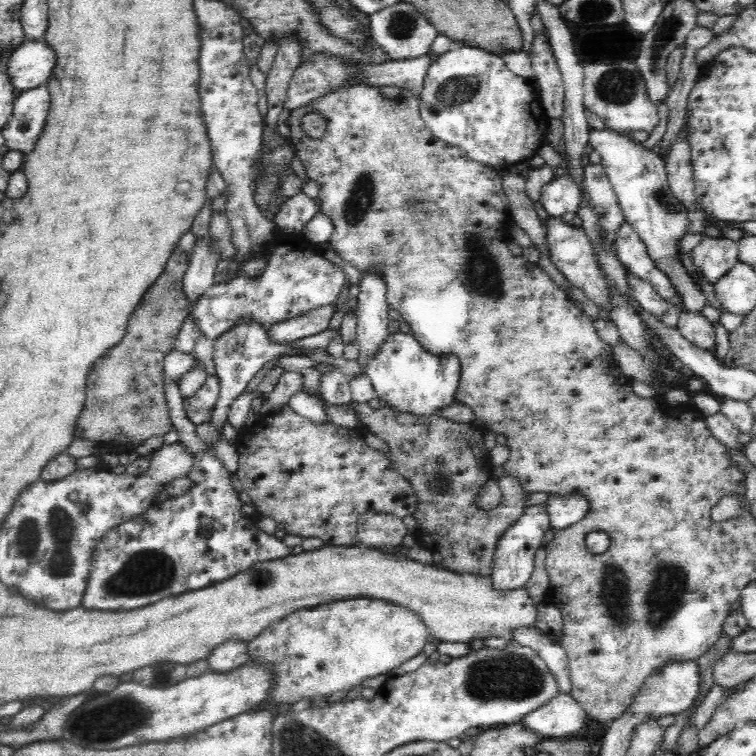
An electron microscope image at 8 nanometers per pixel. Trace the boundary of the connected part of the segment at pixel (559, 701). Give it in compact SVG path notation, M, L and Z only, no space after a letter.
M558 693L544 706L524 718L525 727L545 738L587 734L589 717L581 704L568 693Z

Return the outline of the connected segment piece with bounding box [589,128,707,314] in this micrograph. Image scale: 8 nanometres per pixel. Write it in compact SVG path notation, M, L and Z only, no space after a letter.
M589 128L589 143L601 156L602 167L609 177L625 220L637 232L656 267L671 280L676 295L680 297L682 312L702 314L702 308L707 305L706 295L700 284L686 271L680 257L679 243L689 230L690 207L676 200L670 189L663 157L654 155L627 136L606 129Z

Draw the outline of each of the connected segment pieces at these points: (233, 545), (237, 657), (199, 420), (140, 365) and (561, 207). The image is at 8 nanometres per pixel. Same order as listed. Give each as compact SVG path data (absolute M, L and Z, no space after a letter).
M212 447L207 452L195 454L194 468L187 476L193 480L193 487L183 495L152 505L140 516L116 525L100 539L92 555L88 586L82 600L84 609L136 610L170 595L182 595L232 579L260 561L290 555L291 549L283 543L281 534L264 533L256 525L256 515L244 514L244 500L238 499L238 493L230 485L230 473L214 455Z
M236 640L227 641L214 649L208 660L209 670L227 673L249 662L247 644Z
M209 375L205 386L202 386L194 396L184 398L183 406L186 418L196 427L211 422L219 390L219 379L217 376Z
M177 248L172 256L169 256L165 269L158 280L152 283L140 304L134 309L129 318L124 338L93 364L87 377L85 405L76 423L75 438L105 444L110 451L120 454L134 451L135 447L144 442L146 438L163 436L173 428L164 394L166 376L163 366L164 357L174 349L173 340L179 333L184 318L188 316L188 301L182 288L183 276L188 265L189 259Z
M568 175L555 177L541 188L540 204L551 217L576 212L580 206L580 188Z

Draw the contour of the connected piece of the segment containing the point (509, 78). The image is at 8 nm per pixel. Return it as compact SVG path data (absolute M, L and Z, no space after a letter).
M468 45L453 48L432 62L423 85L418 98L422 119L429 132L450 147L460 148L479 164L494 168L527 161L537 154L536 150L546 138L549 119L539 102L535 87L512 73L497 54Z

